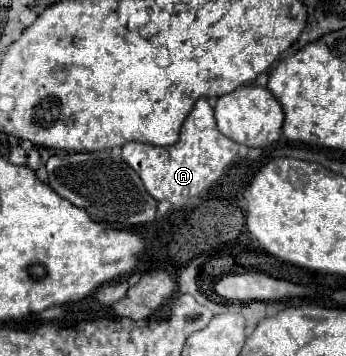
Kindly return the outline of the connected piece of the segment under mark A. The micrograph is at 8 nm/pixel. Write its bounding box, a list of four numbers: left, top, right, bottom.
[122,98,238,206]

